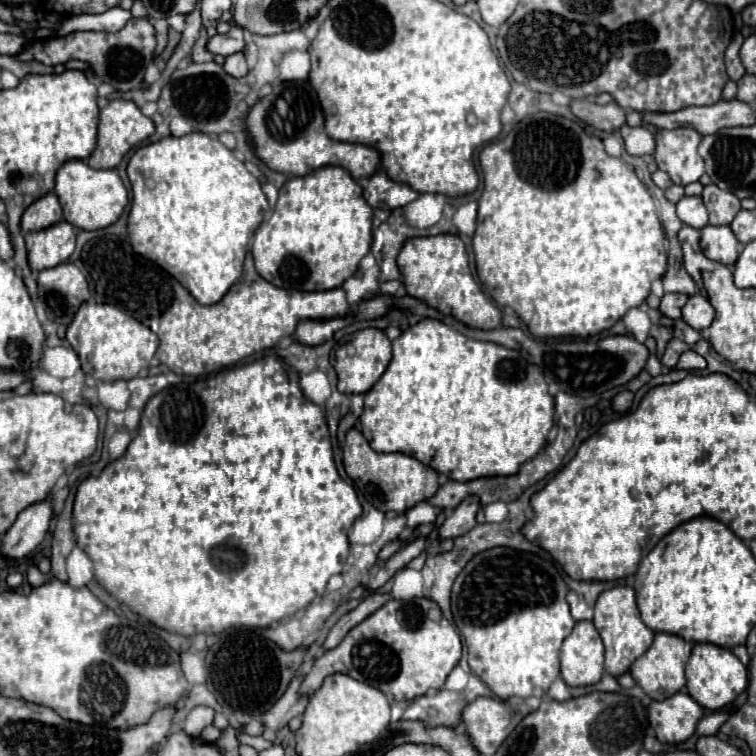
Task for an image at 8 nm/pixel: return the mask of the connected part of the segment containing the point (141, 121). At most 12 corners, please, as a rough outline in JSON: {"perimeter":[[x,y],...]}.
{"perimeter":[[134,102],[100,110],[92,168],[116,168],[130,148],[154,134]]}

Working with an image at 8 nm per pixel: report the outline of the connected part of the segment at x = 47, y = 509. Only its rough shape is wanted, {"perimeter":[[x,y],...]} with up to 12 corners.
{"perimeter":[[50,500],[20,512],[4,534],[2,554],[24,558],[44,540]]}

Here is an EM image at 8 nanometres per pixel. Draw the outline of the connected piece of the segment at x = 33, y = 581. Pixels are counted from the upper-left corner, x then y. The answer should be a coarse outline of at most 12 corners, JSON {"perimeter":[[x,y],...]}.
{"perimeter":[[36,566],[28,568],[26,580],[30,586],[48,582],[50,576],[42,574]]}

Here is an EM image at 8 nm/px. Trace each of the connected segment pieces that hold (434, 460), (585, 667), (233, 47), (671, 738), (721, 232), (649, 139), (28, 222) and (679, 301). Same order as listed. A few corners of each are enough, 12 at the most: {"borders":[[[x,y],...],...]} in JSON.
{"borders":[[[436,318],[392,342],[362,434],[466,482],[552,428],[544,374]],[[590,620],[576,622],[560,650],[568,686],[596,684],[604,644]],[[232,26],[228,34],[214,36],[208,42],[212,54],[232,56],[242,52],[244,30]],[[676,692],[648,710],[660,742],[686,742],[704,708]],[[704,226],[702,250],[710,260],[734,264],[738,238],[730,226]],[[624,124],[618,132],[632,156],[654,154],[654,134]],[[50,192],[26,208],[22,232],[44,230],[62,220]],[[664,294],[660,312],[672,320],[682,316],[686,294]]]}

